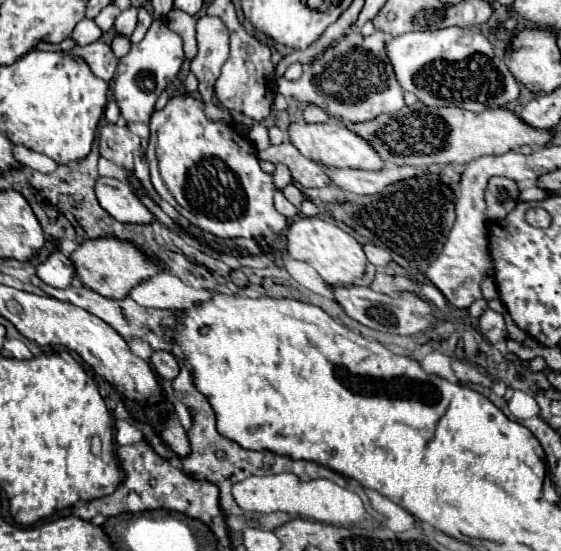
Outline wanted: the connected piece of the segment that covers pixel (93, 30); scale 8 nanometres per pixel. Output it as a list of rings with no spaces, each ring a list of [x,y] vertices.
[[[87,18],[81,20],[81,22],[75,26],[73,34],[71,34],[71,38],[75,40],[75,44],[79,44],[79,46],[87,46],[87,44],[99,40],[101,36],[103,36],[101,28],[99,28],[93,20],[87,20]]]

